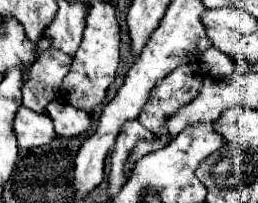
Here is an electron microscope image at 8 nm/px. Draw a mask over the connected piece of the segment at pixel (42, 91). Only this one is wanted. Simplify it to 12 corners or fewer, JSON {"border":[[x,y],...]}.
{"border":[[41,52],[23,86],[23,106],[43,112],[59,96],[71,56]]}

